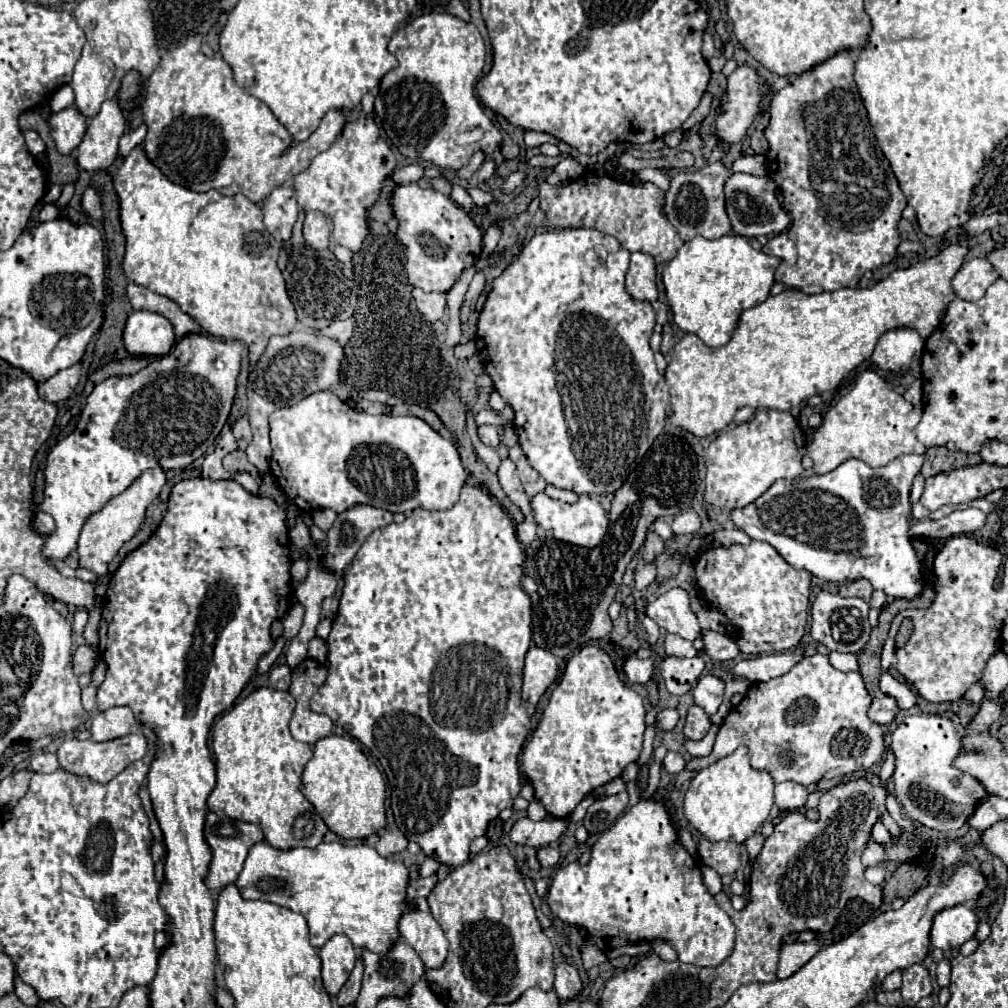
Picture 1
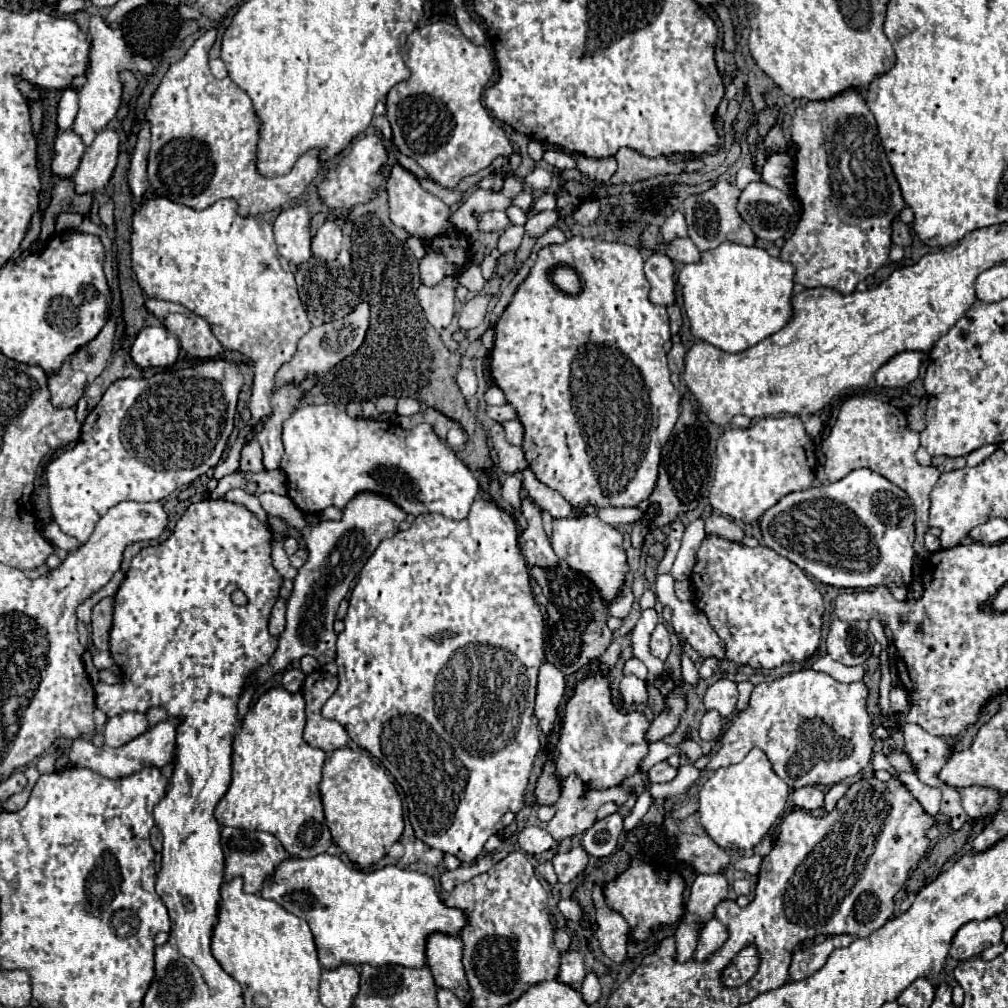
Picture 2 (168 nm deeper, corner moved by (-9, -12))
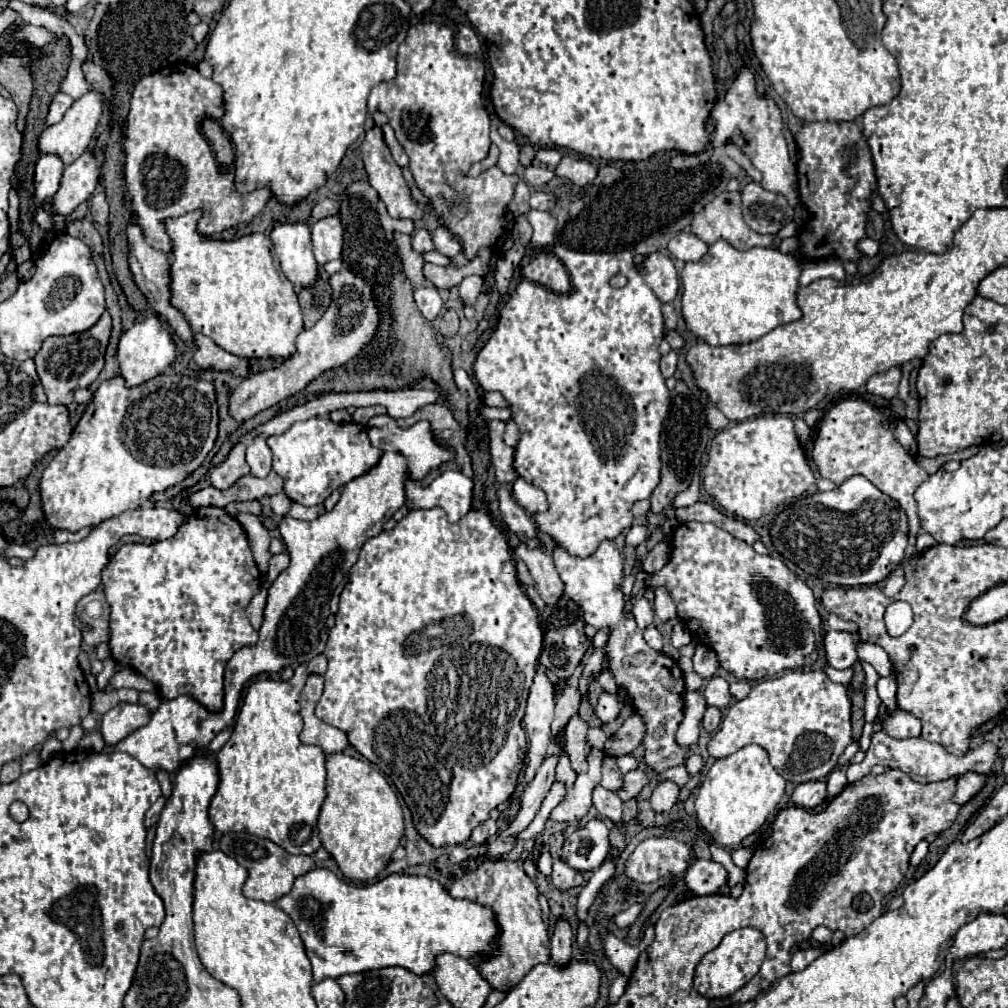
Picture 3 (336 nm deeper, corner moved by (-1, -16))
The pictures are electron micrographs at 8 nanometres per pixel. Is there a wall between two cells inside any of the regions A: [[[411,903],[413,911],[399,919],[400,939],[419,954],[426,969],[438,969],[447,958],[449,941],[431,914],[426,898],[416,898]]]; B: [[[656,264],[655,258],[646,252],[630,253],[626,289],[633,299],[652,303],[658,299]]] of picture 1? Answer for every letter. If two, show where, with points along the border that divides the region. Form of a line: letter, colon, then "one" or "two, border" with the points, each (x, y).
A: one
B: one

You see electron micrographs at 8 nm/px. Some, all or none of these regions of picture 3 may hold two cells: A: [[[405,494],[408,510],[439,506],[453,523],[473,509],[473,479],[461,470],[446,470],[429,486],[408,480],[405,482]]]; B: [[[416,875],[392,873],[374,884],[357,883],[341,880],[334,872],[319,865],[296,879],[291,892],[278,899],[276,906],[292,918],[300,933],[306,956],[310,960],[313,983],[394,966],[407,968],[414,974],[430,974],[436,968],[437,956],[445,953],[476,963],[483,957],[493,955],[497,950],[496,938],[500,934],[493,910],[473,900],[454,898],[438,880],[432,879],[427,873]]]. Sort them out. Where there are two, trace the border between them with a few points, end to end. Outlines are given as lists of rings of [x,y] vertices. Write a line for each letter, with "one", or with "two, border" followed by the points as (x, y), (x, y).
A: one
B: one

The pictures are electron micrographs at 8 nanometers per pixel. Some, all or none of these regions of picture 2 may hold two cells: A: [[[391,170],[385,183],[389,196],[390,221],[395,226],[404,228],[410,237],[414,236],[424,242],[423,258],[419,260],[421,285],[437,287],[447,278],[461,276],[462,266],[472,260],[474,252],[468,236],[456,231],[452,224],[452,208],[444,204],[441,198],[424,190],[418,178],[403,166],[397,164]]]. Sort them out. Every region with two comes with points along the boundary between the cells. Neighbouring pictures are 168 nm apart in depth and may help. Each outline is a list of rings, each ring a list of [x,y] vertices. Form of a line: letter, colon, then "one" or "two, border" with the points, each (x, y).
A: one

